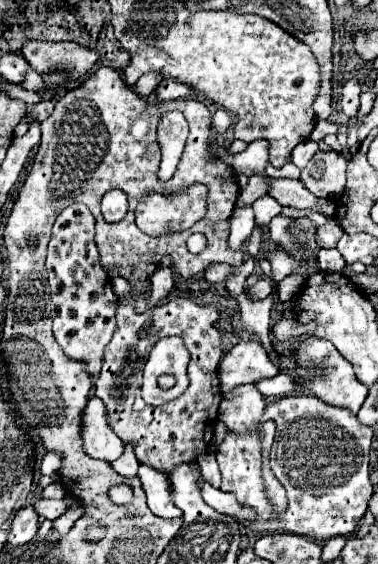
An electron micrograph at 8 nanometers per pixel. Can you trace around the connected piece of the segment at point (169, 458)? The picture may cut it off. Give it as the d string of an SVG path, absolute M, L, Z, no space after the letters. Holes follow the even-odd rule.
M151 285L141 293L135 287L129 287L127 303L117 303L117 327L111 341L105 347L103 367L99 379L95 381L95 395L105 403L109 413L109 423L113 431L123 439L123 443L135 445L135 455L139 463L151 465L159 471L171 471L179 463L193 463L213 439L213 429L217 423L217 409L221 403L217 367L221 361L221 335L213 323L213 309L199 307L189 297L173 297L165 305L151 307L137 313L135 301L151 299ZM163 337L181 337L187 351L191 353L189 361L189 387L177 399L153 407L141 399L141 379L143 367L151 347Z

